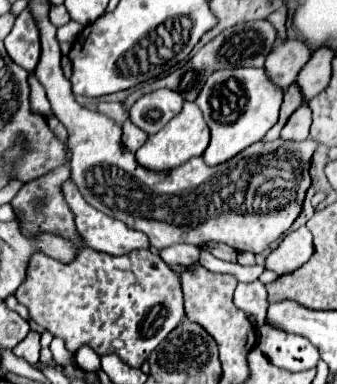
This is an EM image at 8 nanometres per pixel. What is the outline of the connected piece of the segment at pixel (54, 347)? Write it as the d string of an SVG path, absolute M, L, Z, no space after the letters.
M54 337L50 344L50 350L56 363L77 366L74 355L68 352L62 339Z

